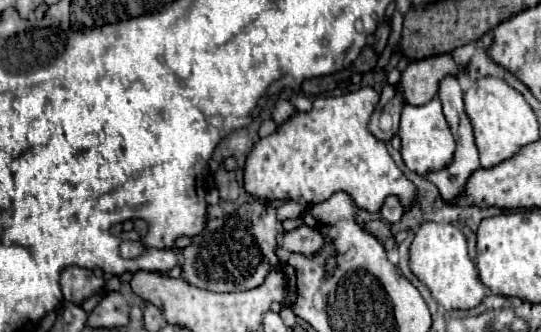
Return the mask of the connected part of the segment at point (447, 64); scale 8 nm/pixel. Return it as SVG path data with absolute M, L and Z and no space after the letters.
M447 54L413 60L401 74L401 80L397 82L397 90L405 94L405 104L421 106L437 96L441 78L445 78L447 74L459 76L463 70L465 66L457 64Z

